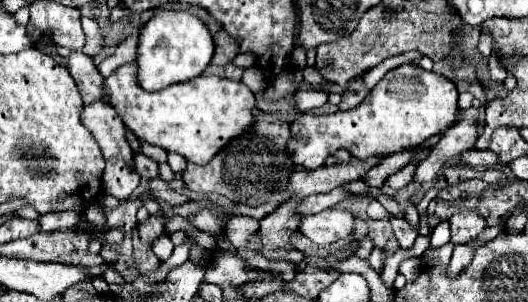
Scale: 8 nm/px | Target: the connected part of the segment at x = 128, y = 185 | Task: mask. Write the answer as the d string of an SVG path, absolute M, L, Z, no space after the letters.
M105 102L85 104L83 110L81 110L81 122L95 136L95 140L101 146L103 156L107 160L107 168L103 172L103 194L109 194L109 196L113 196L117 200L129 198L131 192L139 184L139 174L133 170L133 150L131 150L129 142L125 140L125 124L117 116L115 108L105 104Z

